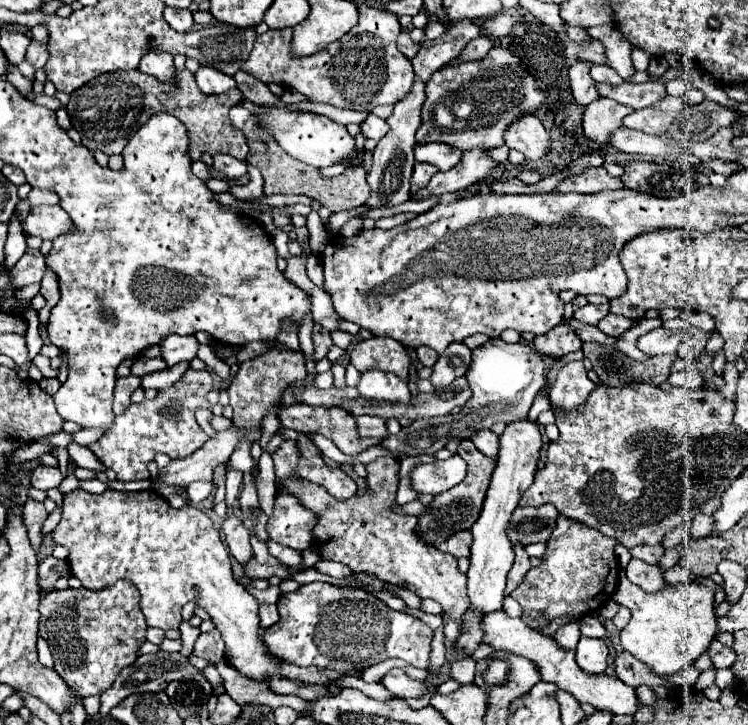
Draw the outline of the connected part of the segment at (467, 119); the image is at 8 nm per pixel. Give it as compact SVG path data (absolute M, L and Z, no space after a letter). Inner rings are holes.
M495 46L483 60L447 64L431 74L425 82L423 122L417 130L417 142L445 142L459 150L491 150L503 146L505 128L509 128L517 116L525 116L525 112L535 114L549 102L549 94L537 86L537 78L527 72L521 58L505 46ZM441 104L455 118L449 132L441 132L441 126L435 120L435 112Z

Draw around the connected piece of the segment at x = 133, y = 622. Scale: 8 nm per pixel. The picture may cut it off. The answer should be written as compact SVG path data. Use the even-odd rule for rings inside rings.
M119 580L117 584L97 592L87 590L83 586L49 592L41 600L39 612L41 612L39 636L45 638L51 648L51 656L55 660L55 672L81 698L105 692L113 684L113 680L119 676L119 672L139 658L139 648L147 640L145 636L149 626L139 608L139 592L137 588L133 588L133 584L129 584L129 580Z

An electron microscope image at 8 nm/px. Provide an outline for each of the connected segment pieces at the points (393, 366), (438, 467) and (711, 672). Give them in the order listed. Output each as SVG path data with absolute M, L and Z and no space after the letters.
M373 336L369 340L357 342L351 352L351 362L359 372L383 370L397 374L405 382L409 380L409 356L393 338Z
M459 454L433 464L421 464L411 472L413 488L421 494L441 494L465 478L465 468L467 464Z
M714 668L702 672L694 684L695 690L700 691L712 686L715 683L715 671L716 669Z

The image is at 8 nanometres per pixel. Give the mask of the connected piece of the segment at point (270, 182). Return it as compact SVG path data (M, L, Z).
M233 106L229 112L231 124L241 130L247 138L249 144L249 154L247 154L247 164L255 166L261 170L263 180L265 180L265 194L307 194L309 198L317 200L331 212L341 212L341 210L351 210L357 206L363 206L365 200L369 200L369 184L367 184L367 170L365 168L345 168L343 174L333 176L333 178L323 178L321 172L309 164L303 164L289 154L285 154L269 136L265 130L261 130L253 118L253 114L241 106Z

